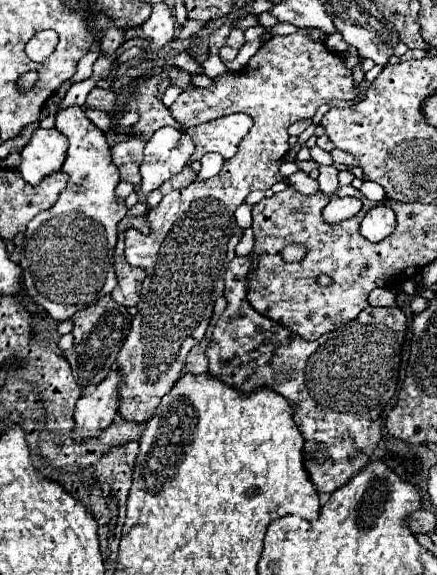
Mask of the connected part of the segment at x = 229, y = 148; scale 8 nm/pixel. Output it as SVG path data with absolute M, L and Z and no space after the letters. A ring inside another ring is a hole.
M235 113L190 128L190 138L196 146L192 158L200 160L206 152L220 148L224 158L236 154L238 142L248 134L252 120L243 113Z

